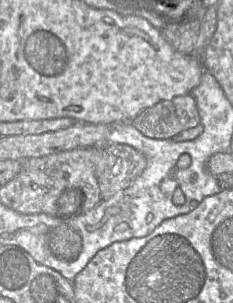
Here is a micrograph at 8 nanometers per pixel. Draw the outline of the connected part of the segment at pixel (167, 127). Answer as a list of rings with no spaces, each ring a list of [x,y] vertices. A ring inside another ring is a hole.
[[[191,94],[160,101],[141,111],[131,121],[143,135],[154,139],[170,139],[199,123],[199,110]]]

